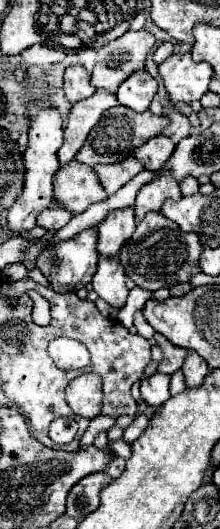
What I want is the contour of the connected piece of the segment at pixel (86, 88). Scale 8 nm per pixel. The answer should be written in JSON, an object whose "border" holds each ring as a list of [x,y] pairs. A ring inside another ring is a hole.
{"border":[[[83,65],[67,67],[63,91],[65,91],[65,97],[71,103],[87,99],[87,97],[91,97],[95,93],[95,87],[89,83],[89,73],[87,73],[87,69]]]}

